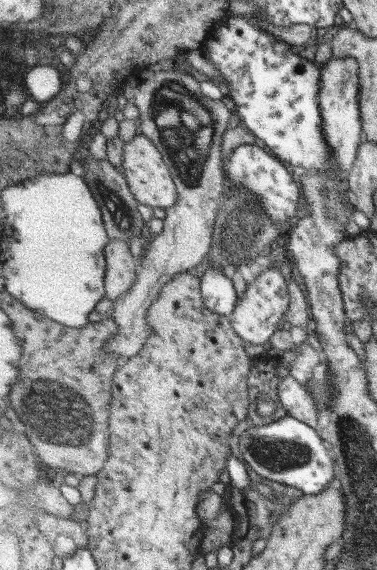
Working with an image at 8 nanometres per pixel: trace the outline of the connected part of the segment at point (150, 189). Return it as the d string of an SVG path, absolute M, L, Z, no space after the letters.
M138 133L132 140L125 143L123 157L123 171L129 183L129 188L139 203L163 209L172 207L179 198L177 185L163 158L163 152L149 139L148 136Z

